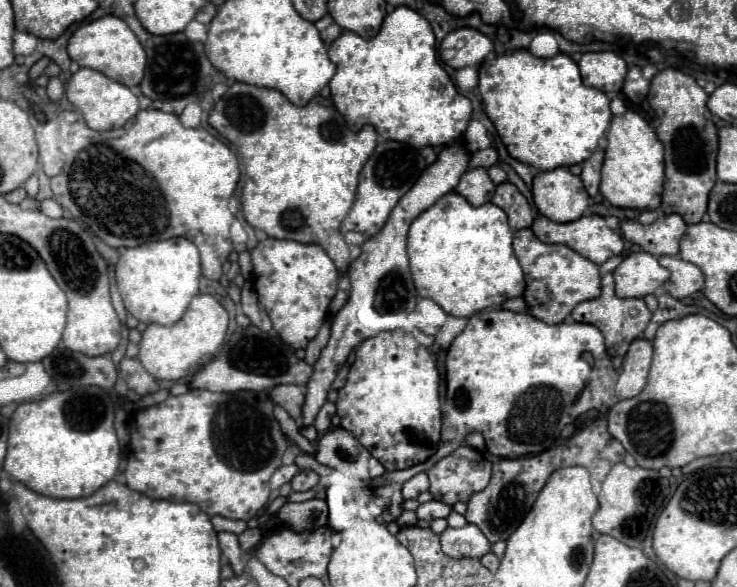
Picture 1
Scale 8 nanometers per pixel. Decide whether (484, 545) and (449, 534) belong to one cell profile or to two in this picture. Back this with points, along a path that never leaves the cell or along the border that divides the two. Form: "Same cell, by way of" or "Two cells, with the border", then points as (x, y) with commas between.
Same cell, by way of (480, 541)

